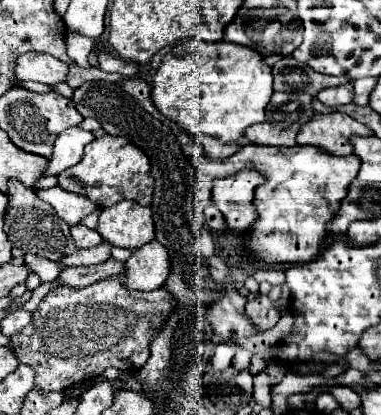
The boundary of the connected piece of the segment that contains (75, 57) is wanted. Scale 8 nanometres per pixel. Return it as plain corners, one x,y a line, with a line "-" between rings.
73,32
66,34
65,43
67,54
79,67
90,67
88,55
93,49
93,39
83,36
78,32

